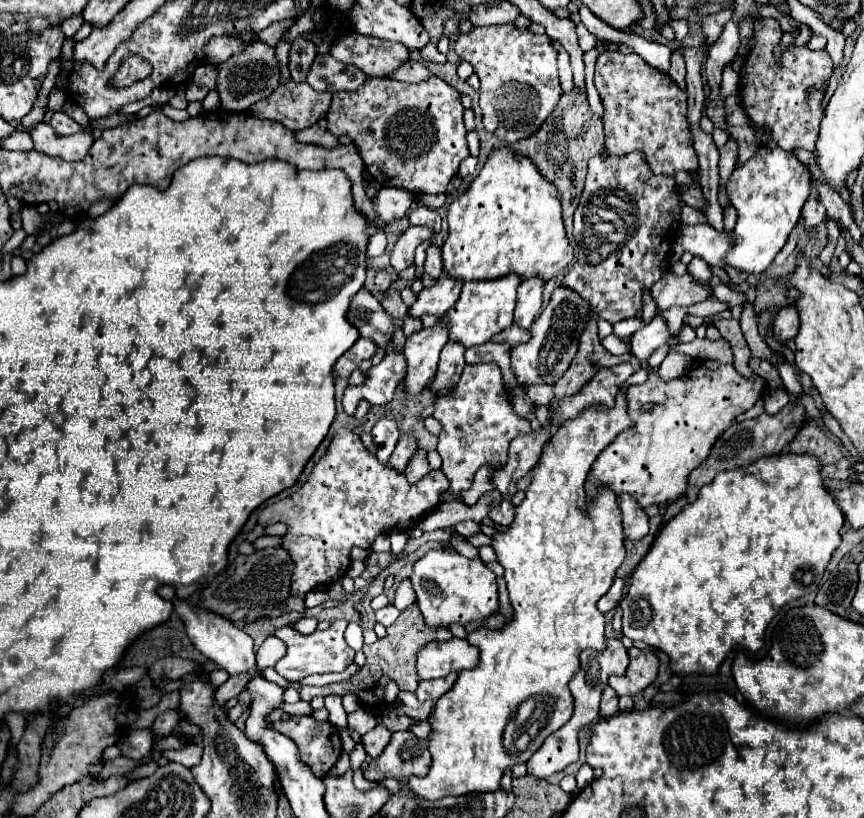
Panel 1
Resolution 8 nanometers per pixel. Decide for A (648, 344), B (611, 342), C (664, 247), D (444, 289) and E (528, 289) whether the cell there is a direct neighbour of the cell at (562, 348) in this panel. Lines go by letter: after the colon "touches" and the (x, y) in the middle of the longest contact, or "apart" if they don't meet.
A: apart
B: apart
C: touches (580, 295)
D: apart
E: touches (536, 318)

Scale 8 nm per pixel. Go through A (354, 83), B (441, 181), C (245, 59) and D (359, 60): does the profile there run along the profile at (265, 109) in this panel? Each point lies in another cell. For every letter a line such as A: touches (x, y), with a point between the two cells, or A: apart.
A: touches (318, 90)
B: touches (329, 105)
C: touches (263, 98)
D: apart

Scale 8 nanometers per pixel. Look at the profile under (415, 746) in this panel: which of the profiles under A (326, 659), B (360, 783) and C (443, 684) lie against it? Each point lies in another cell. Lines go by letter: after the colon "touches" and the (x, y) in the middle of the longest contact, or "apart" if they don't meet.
A: apart
B: touches (369, 780)
C: apart

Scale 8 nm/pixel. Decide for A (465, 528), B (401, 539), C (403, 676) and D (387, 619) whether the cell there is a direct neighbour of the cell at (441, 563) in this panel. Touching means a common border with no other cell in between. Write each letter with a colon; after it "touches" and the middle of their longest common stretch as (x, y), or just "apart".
A: apart
B: apart
C: touches (424, 622)
D: apart

